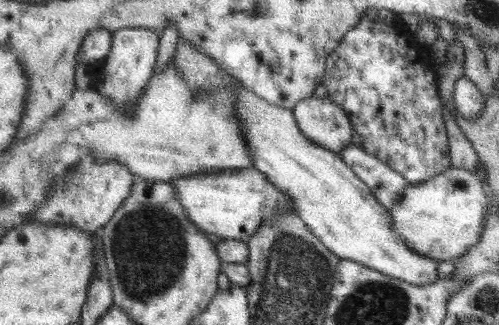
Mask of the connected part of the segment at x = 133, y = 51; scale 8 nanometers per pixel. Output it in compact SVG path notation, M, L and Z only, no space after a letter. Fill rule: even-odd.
M123 28L113 31L112 47L107 57L99 59L90 67L91 88L112 99L116 107L130 109L144 92L154 73L160 34L149 28Z

